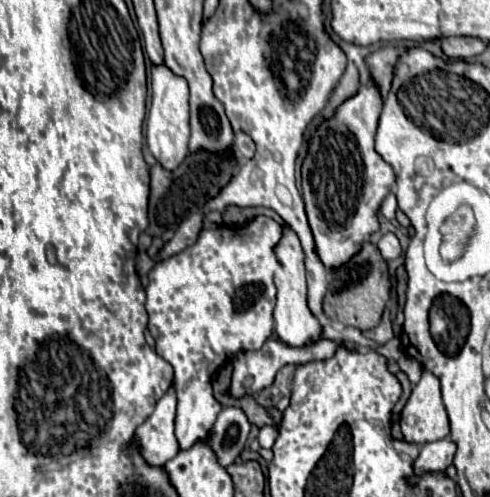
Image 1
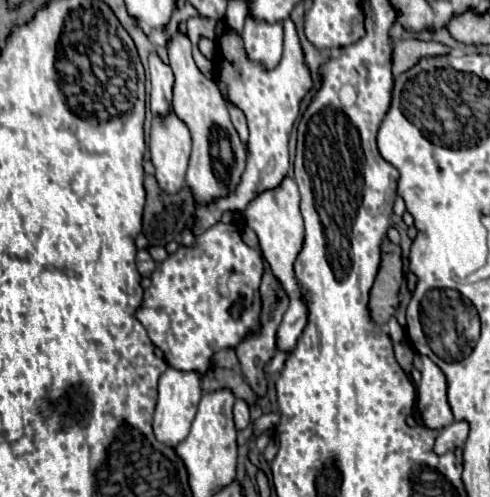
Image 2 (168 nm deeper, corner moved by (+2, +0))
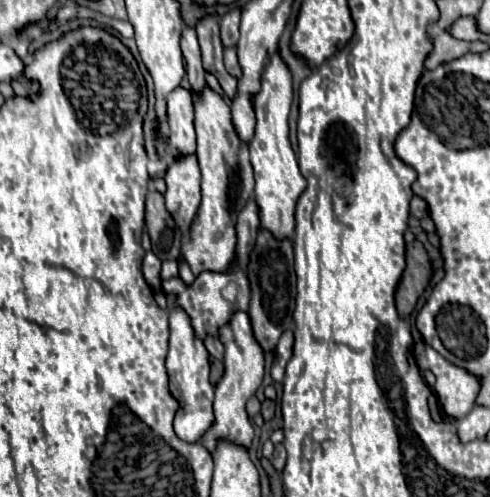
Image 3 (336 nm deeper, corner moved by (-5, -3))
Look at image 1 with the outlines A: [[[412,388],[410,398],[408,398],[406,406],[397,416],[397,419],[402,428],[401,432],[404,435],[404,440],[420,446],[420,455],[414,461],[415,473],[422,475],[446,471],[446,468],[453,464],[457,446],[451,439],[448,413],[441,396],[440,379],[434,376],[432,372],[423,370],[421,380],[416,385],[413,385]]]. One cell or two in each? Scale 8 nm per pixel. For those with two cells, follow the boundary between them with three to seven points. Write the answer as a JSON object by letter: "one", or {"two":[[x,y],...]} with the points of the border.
{"A":{"two":[[450,437],[442,437],[419,445]]}}

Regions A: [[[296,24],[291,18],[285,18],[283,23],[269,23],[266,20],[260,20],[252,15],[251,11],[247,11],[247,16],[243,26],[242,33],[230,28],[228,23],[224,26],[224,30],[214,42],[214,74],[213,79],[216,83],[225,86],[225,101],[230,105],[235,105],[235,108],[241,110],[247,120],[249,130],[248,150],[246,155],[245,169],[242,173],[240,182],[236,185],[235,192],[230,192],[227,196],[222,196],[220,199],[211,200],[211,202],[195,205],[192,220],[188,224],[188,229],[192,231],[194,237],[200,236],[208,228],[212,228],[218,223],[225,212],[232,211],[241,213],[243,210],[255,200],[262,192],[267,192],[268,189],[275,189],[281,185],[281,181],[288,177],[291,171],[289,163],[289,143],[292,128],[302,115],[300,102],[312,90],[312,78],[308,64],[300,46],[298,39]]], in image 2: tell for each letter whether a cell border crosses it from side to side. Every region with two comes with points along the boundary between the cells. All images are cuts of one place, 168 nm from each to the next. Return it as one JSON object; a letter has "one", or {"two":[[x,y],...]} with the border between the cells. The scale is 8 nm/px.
{"A":{"two":[[283,23],[281,57],[270,68],[250,59],[246,55],[241,33]]}}

